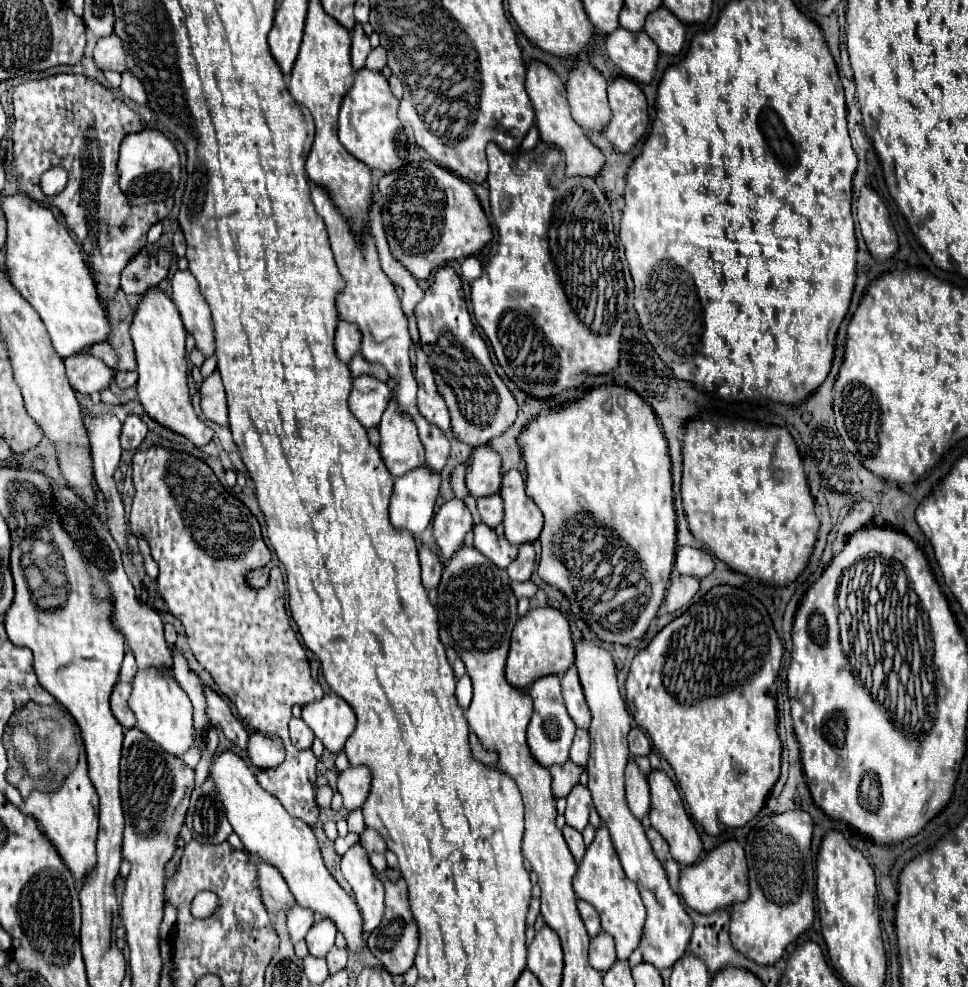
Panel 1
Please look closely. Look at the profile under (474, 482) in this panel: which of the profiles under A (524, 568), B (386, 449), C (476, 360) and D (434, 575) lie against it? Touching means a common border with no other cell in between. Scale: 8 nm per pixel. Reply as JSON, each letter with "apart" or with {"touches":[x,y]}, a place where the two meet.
{"A":"apart","B":"apart","C":{"touches":[481,445]},"D":"apart"}

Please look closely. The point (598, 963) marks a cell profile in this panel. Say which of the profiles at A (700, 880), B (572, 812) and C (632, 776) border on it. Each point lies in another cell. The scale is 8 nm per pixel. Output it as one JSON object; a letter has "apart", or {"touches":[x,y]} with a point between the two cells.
{"A":"apart","B":"apart","C":"apart"}

